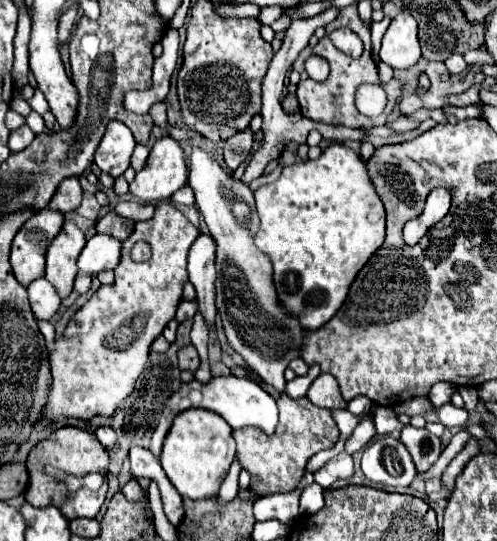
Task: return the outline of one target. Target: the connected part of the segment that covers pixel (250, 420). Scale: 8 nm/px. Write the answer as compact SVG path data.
M212 376L208 384L202 384L198 380L192 380L188 384L182 384L178 392L172 394L172 398L168 400L160 424L152 434L152 444L150 444L150 452L158 458L160 450L162 450L162 442L164 436L174 420L176 414L180 414L182 410L188 408L206 408L212 410L216 414L220 414L232 428L242 428L242 426L258 426L262 428L266 434L272 434L278 422L278 408L276 408L276 400L266 394L256 382L248 380L248 378L238 378L238 376Z

